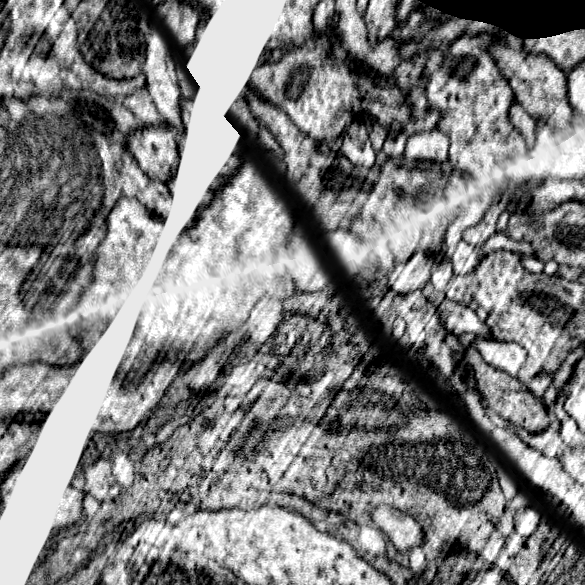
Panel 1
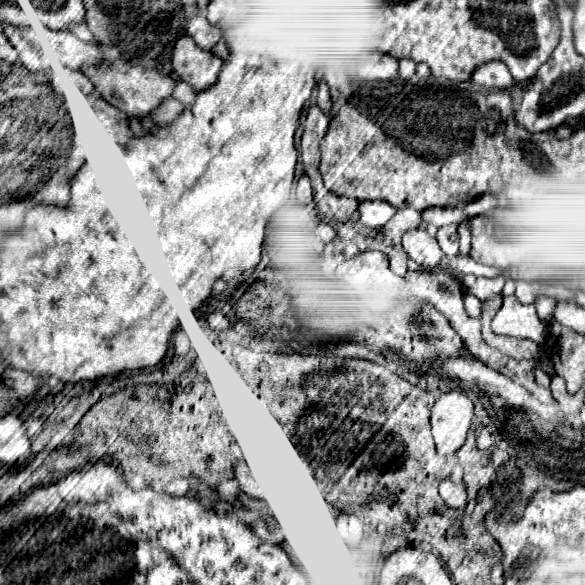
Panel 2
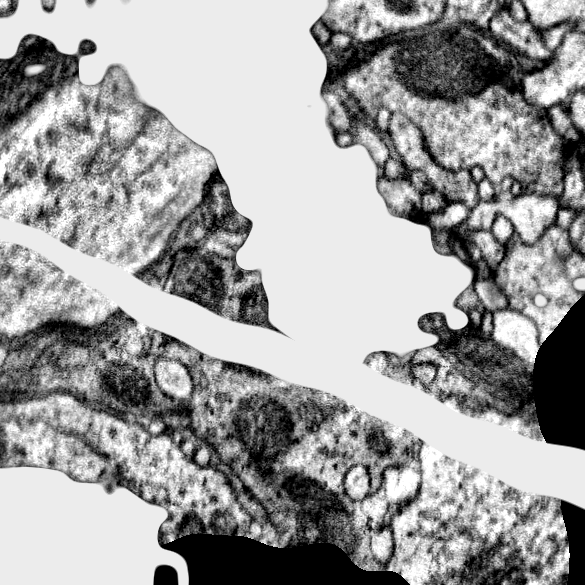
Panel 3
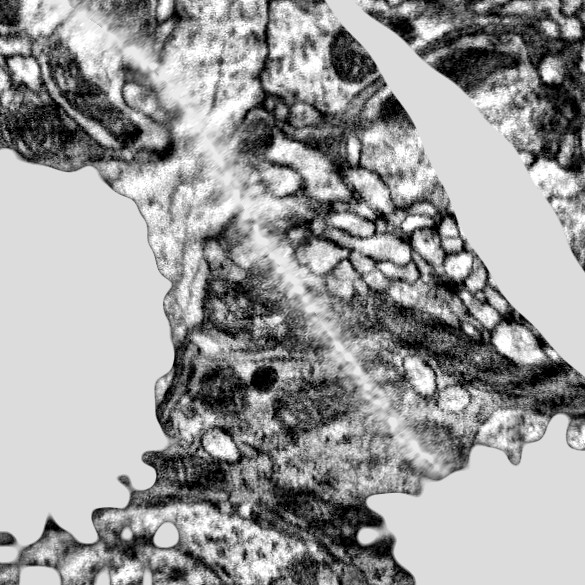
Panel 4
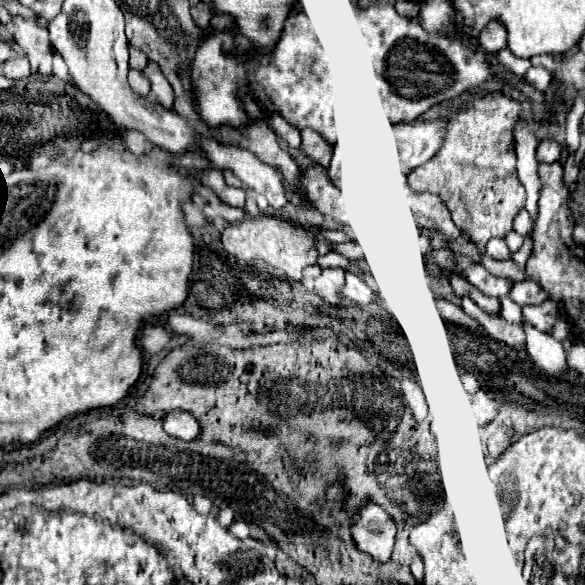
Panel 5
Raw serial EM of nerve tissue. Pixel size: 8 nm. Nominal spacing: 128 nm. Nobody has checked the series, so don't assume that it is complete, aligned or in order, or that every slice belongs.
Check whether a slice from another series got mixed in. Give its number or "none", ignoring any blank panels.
none

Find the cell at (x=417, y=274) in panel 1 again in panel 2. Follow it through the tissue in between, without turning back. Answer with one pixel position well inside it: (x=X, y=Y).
(x=374, y=213)

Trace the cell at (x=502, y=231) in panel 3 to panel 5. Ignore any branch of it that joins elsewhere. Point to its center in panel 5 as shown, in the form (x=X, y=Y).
(x=528, y=293)

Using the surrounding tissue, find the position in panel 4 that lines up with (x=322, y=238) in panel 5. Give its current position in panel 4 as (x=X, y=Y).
(x=323, y=213)

